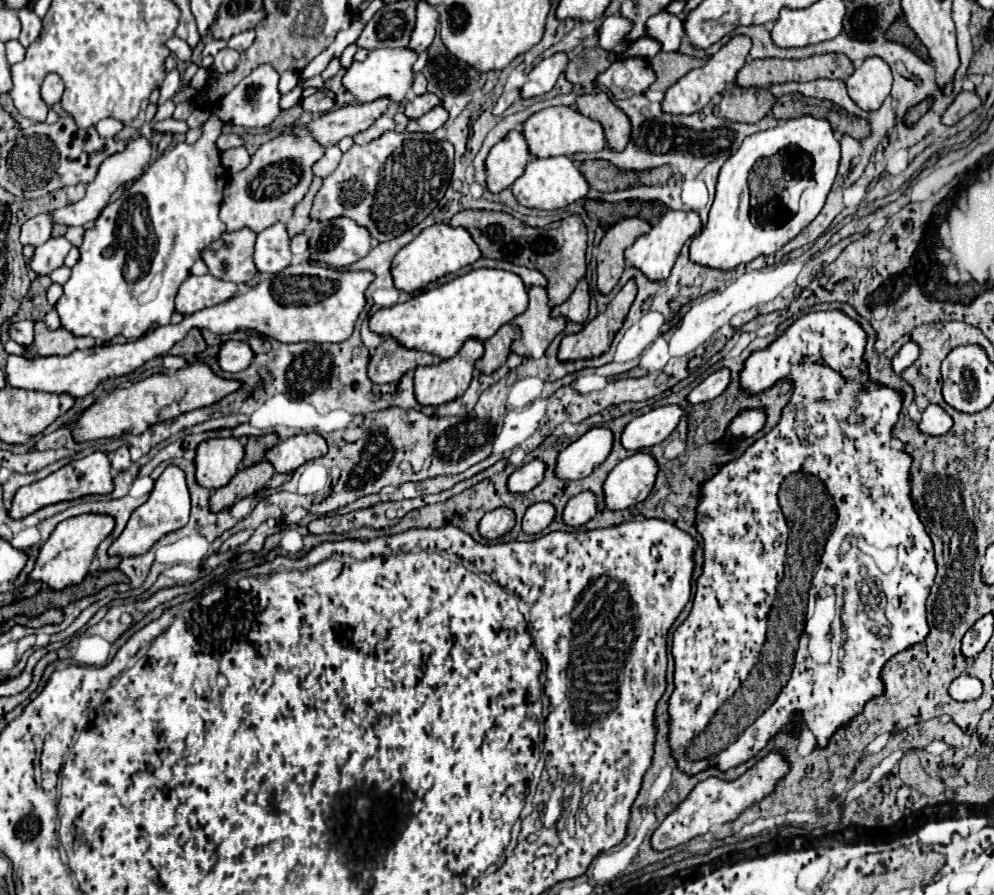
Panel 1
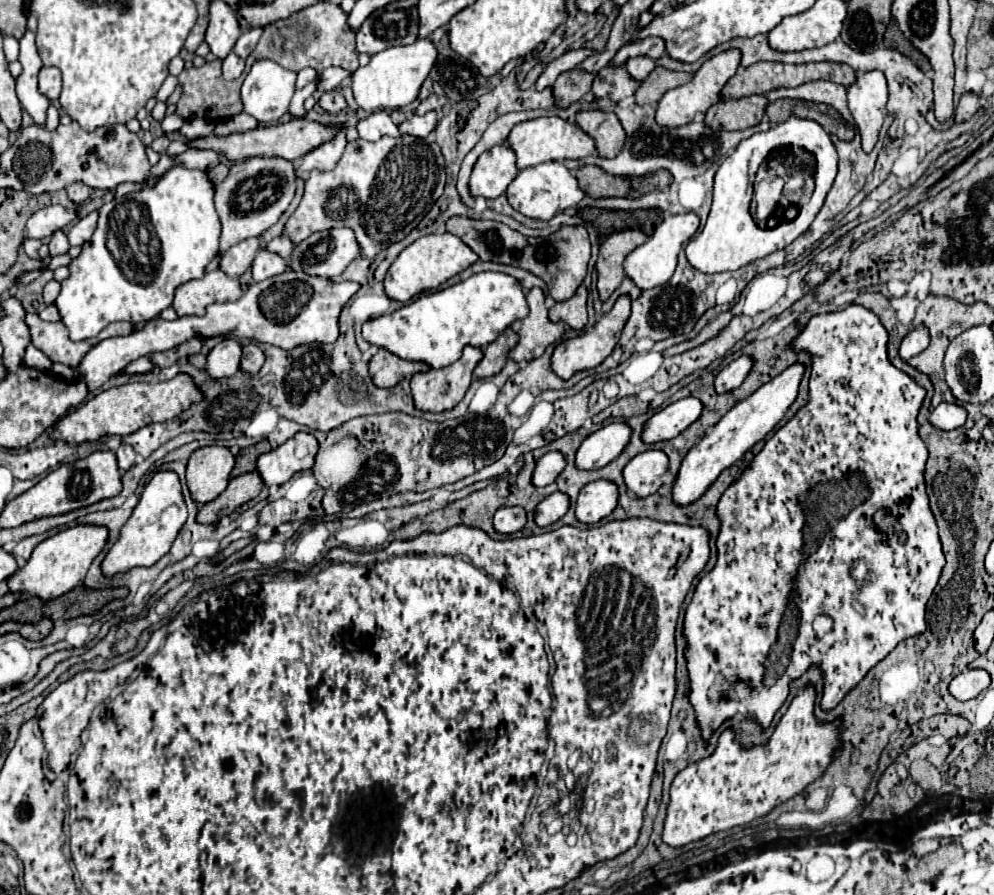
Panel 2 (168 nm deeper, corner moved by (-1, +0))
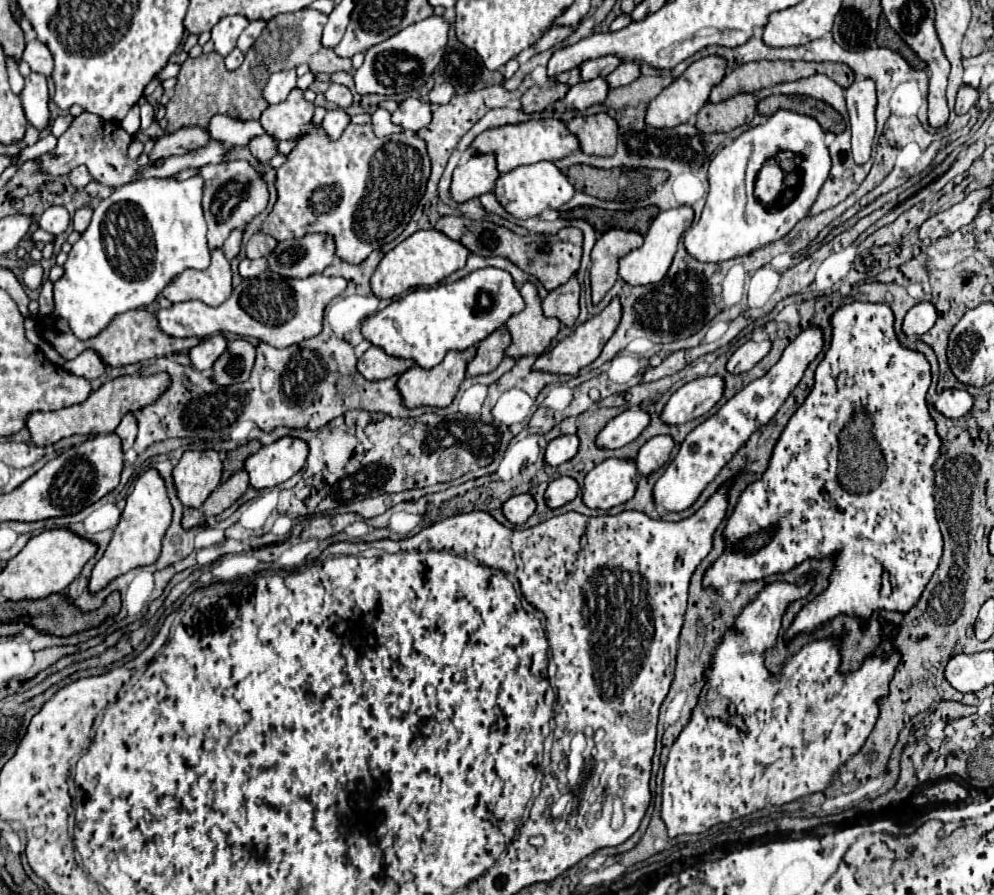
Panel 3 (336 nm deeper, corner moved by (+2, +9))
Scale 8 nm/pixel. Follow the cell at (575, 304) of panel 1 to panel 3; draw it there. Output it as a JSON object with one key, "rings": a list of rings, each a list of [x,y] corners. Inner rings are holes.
{"rings":[[[572,276],[566,284],[548,292],[548,296],[542,300],[542,310],[546,316],[558,318],[562,324],[574,326],[580,312],[578,298],[580,298],[580,284],[576,276]]]}

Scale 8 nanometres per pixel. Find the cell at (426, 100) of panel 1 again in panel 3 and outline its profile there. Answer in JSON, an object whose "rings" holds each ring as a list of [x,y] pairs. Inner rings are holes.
{"rings":[[[444,82],[444,84],[432,88],[432,92],[428,94],[428,100],[432,104],[448,104],[452,100],[452,96],[454,96],[454,86],[450,86],[448,82]]]}

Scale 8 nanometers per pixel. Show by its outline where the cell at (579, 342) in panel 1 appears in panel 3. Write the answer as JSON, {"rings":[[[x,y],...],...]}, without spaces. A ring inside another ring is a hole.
{"rings":[[[614,298],[598,316],[594,316],[592,320],[580,324],[570,336],[566,336],[562,342],[558,342],[556,348],[552,348],[552,350],[544,352],[542,356],[538,356],[538,360],[534,362],[534,370],[542,370],[542,372],[550,372],[550,374],[570,374],[570,376],[576,376],[584,366],[592,364],[600,356],[604,344],[608,342],[608,338],[618,328],[620,318],[622,318],[622,306],[620,306],[620,300]]]}

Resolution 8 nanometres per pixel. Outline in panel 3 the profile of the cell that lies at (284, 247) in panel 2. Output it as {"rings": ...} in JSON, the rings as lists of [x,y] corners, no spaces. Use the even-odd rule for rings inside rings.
{"rings":[[[254,234],[248,244],[246,244],[246,256],[248,258],[264,258],[268,256],[274,248],[276,248],[276,240],[272,236],[266,236],[266,234]]]}

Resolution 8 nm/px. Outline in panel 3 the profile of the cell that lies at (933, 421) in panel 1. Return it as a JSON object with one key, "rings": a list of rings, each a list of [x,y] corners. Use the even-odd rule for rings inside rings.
{"rings":[[[944,390],[940,398],[934,402],[936,410],[948,418],[966,416],[972,410],[972,404],[974,404],[974,398],[966,390]]]}

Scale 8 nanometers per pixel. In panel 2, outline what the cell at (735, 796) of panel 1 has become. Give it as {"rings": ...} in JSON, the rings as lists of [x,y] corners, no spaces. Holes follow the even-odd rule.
{"rings":[[[807,687],[803,693],[799,693],[779,725],[775,727],[775,733],[771,735],[769,743],[765,747],[755,749],[741,749],[739,743],[733,741],[731,731],[723,731],[719,737],[719,747],[713,755],[691,763],[687,769],[683,769],[671,783],[671,801],[667,807],[667,819],[663,829],[663,843],[669,847],[681,847],[691,841],[699,841],[711,833],[725,831],[737,825],[745,825],[757,817],[767,815],[775,805],[791,799],[793,795],[801,793],[809,783],[819,779],[827,765],[831,763],[833,751],[841,745],[839,743],[839,721],[835,723],[819,723],[813,715],[815,705],[815,691]]]}

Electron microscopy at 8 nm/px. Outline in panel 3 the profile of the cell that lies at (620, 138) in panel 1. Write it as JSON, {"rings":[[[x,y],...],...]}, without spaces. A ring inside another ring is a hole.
{"rings":[[[608,114],[574,116],[568,130],[578,138],[580,150],[592,156],[610,156],[616,150],[618,124]]]}

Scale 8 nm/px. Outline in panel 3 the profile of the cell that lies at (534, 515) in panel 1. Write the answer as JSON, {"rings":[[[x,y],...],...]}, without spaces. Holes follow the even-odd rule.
{"rings":[[[560,476],[548,484],[546,504],[550,508],[560,508],[578,496],[578,482],[570,476]]]}

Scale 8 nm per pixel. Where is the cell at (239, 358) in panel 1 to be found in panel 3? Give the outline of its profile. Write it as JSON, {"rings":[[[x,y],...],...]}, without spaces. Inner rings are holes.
{"rings":[[[216,334],[216,336],[210,336],[206,340],[202,340],[198,346],[194,346],[190,350],[190,362],[196,370],[210,370],[212,364],[216,362],[216,358],[226,350],[226,340],[224,336]]]}

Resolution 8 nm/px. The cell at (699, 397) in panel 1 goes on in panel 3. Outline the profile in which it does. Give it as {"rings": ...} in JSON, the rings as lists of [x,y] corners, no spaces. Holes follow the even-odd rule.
{"rings":[[[748,340],[748,342],[742,344],[742,346],[732,354],[732,358],[728,360],[728,364],[726,364],[728,372],[732,372],[732,374],[748,372],[750,368],[754,368],[754,366],[770,352],[770,348],[772,348],[770,340],[762,340],[762,342]]]}

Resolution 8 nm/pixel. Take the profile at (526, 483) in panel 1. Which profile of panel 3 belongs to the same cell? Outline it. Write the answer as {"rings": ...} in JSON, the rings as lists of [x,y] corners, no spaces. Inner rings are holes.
{"rings":[[[576,434],[554,438],[546,448],[546,464],[558,466],[568,462],[578,452],[578,446],[580,446],[580,438]]]}

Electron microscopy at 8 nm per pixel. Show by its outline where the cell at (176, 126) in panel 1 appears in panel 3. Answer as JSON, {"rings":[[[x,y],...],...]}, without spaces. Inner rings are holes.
{"rings":[[[294,88],[288,98],[276,106],[268,106],[260,122],[264,130],[276,140],[296,138],[294,150],[286,156],[286,162],[276,170],[276,204],[268,218],[260,224],[260,232],[276,238],[278,242],[288,238],[302,238],[308,232],[324,232],[334,238],[336,256],[350,264],[360,264],[372,250],[392,242],[402,234],[410,222],[420,198],[424,196],[430,176],[430,160],[426,144],[414,132],[392,134],[390,138],[376,138],[370,124],[348,124],[338,140],[330,140],[318,134],[318,124],[312,122],[314,104],[302,98],[302,90]]]}

